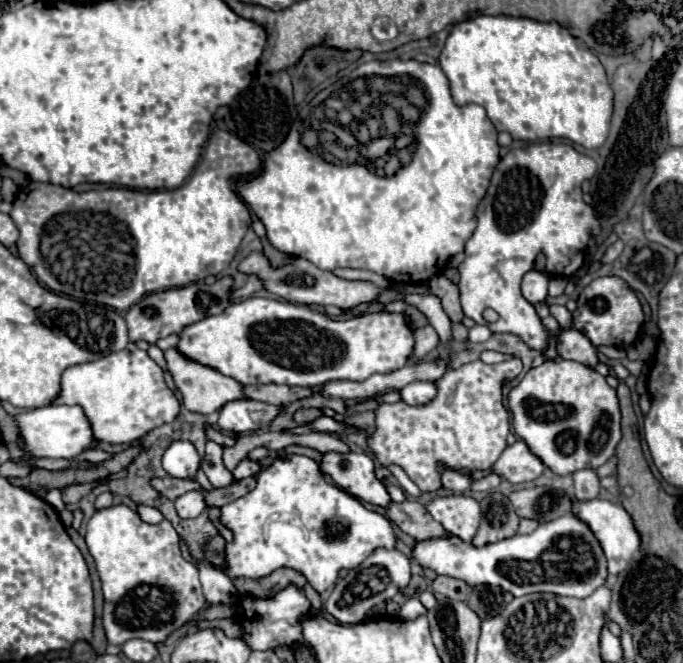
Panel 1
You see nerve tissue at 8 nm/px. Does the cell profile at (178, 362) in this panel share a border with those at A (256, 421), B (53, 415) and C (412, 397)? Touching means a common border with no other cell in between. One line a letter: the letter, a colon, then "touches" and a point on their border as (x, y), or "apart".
A: touches (231, 401)
B: apart
C: apart

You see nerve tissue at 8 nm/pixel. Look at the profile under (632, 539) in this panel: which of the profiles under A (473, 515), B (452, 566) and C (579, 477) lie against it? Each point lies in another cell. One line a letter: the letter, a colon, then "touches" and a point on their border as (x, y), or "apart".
A: apart
B: touches (595, 538)
C: touches (585, 500)

